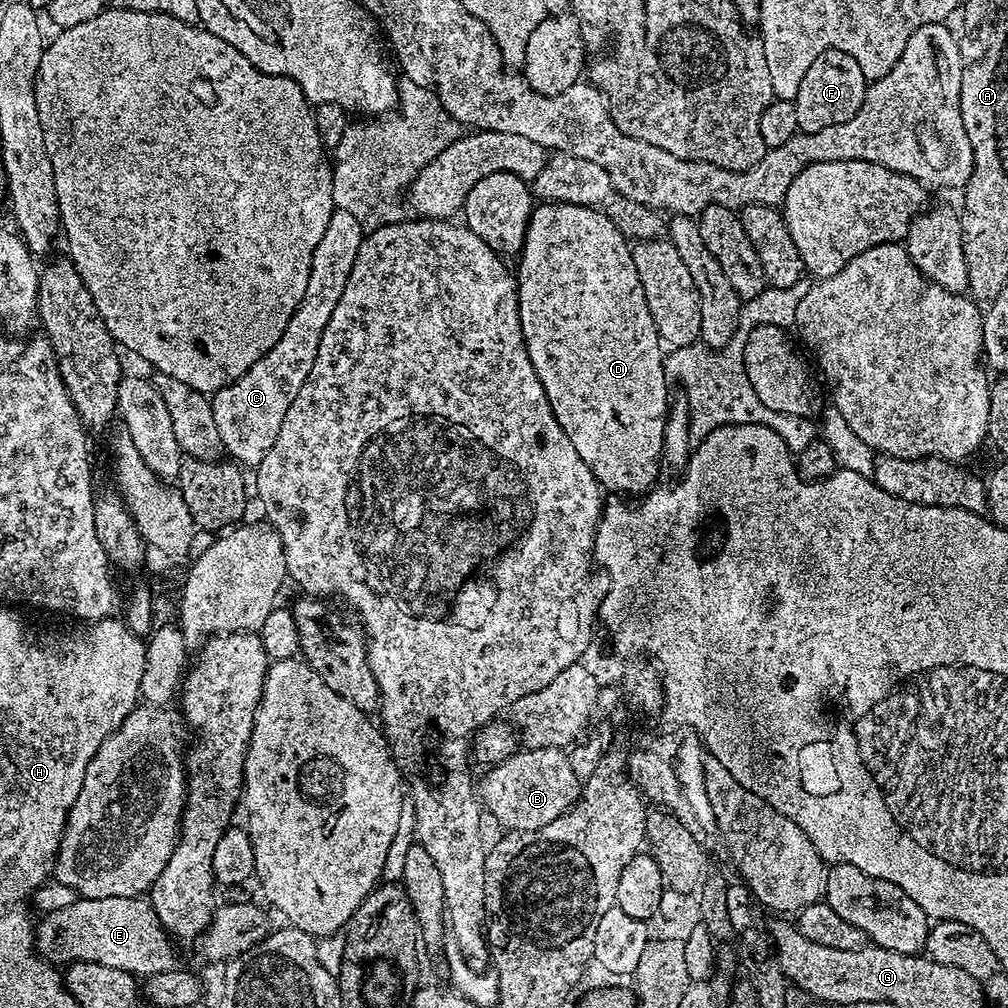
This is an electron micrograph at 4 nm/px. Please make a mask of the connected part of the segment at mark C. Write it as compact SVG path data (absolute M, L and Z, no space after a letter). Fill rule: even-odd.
M337 209L333 212L330 226L326 226L326 234L322 234L322 242L318 242L318 250L314 250L312 255L306 294L288 319L278 342L274 342L265 356L259 356L233 384L220 388L211 397L218 441L232 455L229 457L235 463L258 466L262 458L266 458L270 446L274 446L282 418L286 418L290 402L308 376L322 330L328 316L334 312L334 306L338 304L338 298L346 286L346 278L350 276L350 266L354 266L358 246L364 241L365 235L358 217L344 210Z

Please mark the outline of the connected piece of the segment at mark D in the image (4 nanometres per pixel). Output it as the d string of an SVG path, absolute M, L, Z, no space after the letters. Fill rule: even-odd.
M543 203L536 207L540 208L533 210L529 224L527 221L518 257L520 321L530 362L546 390L558 426L562 426L576 456L592 471L601 489L639 497L657 483L656 475L662 472L660 451L670 380L664 371L666 356L646 306L632 248L624 248L626 239L603 211L573 204Z

